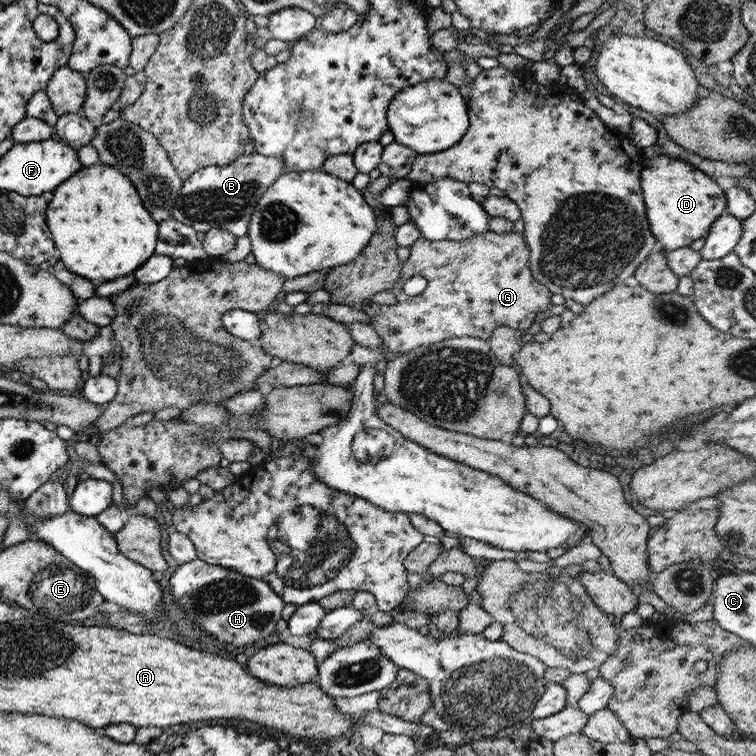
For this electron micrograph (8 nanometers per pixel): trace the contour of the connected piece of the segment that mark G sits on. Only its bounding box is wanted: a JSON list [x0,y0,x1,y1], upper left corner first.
[371,230,553,356]

